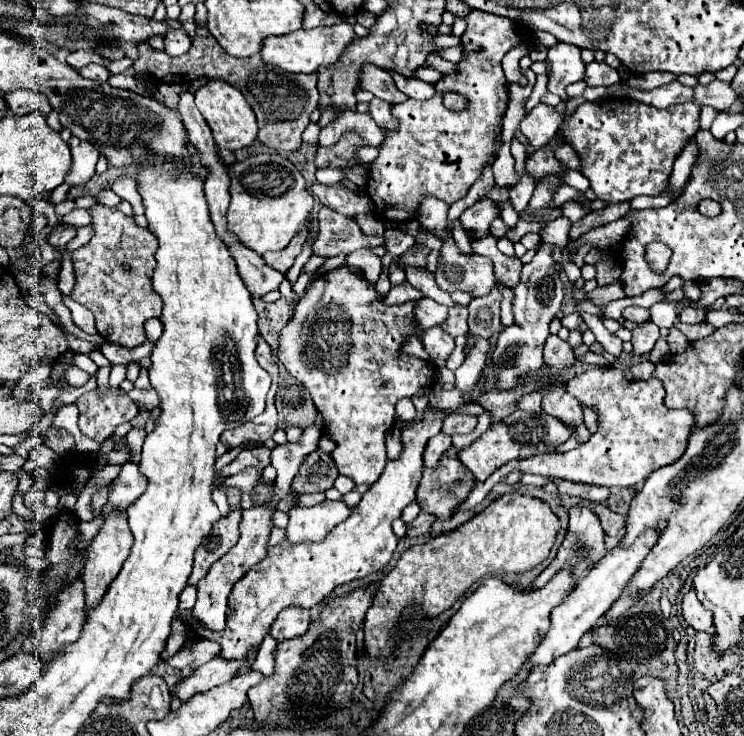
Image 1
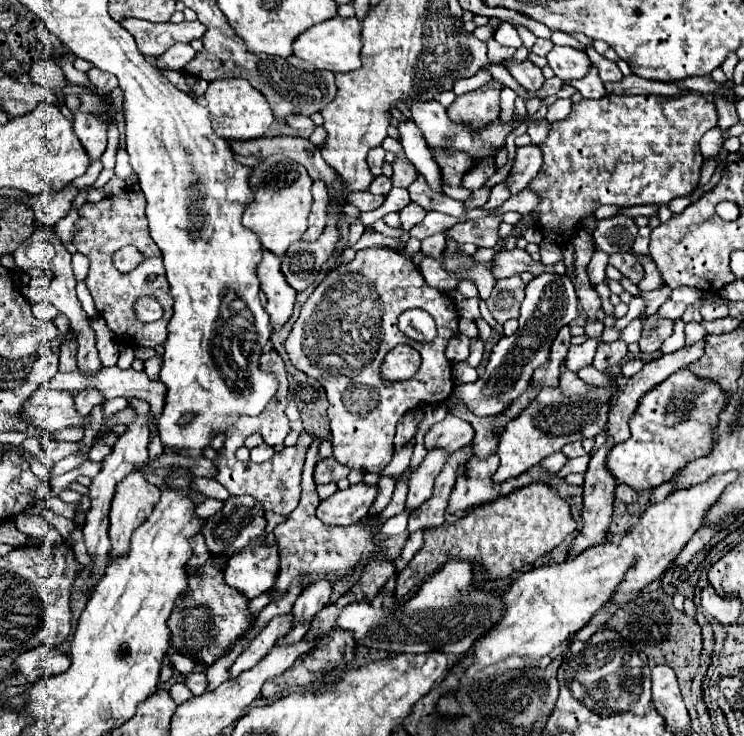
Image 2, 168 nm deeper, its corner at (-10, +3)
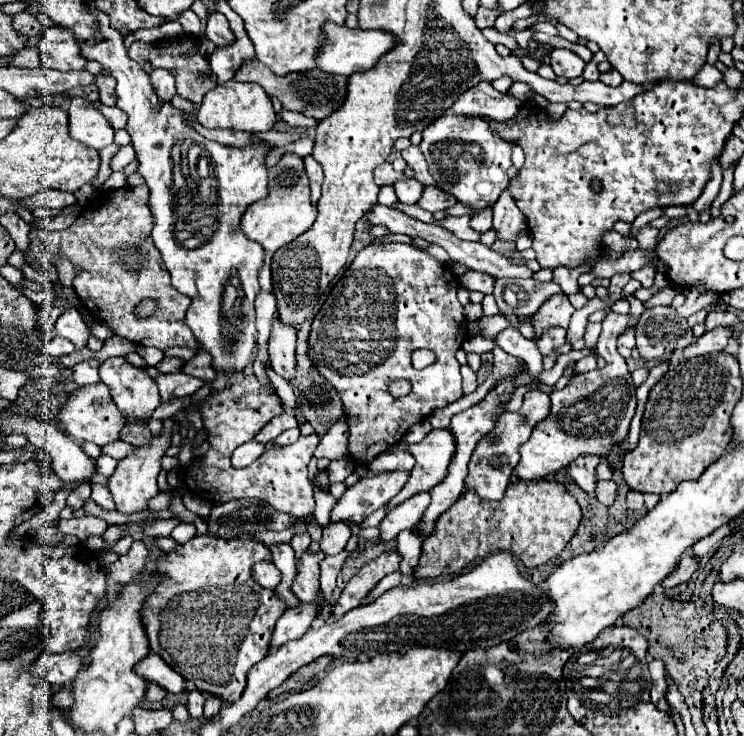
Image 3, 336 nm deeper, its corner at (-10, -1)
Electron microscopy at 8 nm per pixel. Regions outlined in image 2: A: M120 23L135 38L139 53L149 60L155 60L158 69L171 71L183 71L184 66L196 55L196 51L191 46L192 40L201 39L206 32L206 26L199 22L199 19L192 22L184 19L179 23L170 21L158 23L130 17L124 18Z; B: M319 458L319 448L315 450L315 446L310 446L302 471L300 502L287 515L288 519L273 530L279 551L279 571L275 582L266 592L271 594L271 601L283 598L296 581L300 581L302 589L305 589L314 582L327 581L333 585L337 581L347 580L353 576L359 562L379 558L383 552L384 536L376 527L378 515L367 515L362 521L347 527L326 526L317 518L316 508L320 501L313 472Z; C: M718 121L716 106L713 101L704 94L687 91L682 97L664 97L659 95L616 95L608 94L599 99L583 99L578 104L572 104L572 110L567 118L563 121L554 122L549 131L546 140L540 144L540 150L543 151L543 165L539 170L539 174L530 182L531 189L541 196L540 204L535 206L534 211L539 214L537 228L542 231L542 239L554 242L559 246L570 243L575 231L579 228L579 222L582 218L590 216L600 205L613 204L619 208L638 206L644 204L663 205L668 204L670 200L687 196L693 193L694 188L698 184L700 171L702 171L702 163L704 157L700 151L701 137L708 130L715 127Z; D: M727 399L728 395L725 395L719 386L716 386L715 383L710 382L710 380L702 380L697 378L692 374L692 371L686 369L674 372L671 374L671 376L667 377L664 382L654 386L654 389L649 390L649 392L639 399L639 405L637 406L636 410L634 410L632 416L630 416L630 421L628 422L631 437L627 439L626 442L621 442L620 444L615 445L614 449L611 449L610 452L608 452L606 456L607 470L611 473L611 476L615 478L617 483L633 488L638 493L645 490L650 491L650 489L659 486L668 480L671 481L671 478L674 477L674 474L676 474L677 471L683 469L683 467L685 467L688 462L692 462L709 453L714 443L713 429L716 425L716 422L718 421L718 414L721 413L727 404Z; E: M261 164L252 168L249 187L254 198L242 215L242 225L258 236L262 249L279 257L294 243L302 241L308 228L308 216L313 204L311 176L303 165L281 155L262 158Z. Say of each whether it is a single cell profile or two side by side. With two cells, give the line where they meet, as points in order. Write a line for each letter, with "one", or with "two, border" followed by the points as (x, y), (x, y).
A: two, border (190, 43), (177, 41), (155, 60)
B: one
C: one
D: one
E: one

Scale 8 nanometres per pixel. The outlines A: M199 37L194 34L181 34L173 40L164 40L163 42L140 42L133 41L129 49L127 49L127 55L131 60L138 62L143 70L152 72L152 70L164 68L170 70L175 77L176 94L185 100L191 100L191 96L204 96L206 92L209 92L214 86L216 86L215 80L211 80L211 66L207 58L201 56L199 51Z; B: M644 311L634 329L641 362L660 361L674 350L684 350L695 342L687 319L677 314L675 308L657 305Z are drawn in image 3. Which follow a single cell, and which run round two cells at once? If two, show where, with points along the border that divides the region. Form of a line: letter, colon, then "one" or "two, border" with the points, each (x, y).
A: one
B: one

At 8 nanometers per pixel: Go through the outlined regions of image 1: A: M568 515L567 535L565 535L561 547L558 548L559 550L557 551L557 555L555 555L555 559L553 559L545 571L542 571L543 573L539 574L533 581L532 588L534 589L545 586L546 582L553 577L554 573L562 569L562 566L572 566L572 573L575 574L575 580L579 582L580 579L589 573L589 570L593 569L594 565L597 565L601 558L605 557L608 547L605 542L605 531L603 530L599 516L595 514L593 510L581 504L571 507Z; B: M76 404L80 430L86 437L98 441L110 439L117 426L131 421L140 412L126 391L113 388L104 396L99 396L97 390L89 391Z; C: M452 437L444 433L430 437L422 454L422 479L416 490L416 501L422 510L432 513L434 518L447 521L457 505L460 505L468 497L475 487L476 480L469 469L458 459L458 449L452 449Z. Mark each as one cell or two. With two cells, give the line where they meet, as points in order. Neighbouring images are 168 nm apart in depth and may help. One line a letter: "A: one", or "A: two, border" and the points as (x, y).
A: one
B: one
C: two, border (451, 449), (438, 460), (436, 467), (424, 468)

